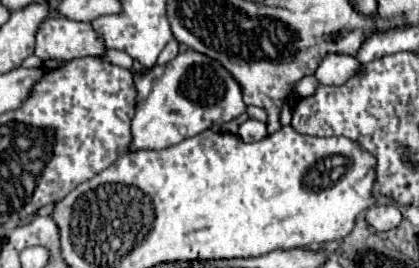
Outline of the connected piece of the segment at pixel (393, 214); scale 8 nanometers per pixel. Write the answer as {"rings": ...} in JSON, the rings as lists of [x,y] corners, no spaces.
{"rings":[[[380,204],[380,206],[372,206],[366,212],[366,222],[376,230],[376,232],[384,232],[384,230],[392,230],[402,222],[402,212],[396,204]]]}

